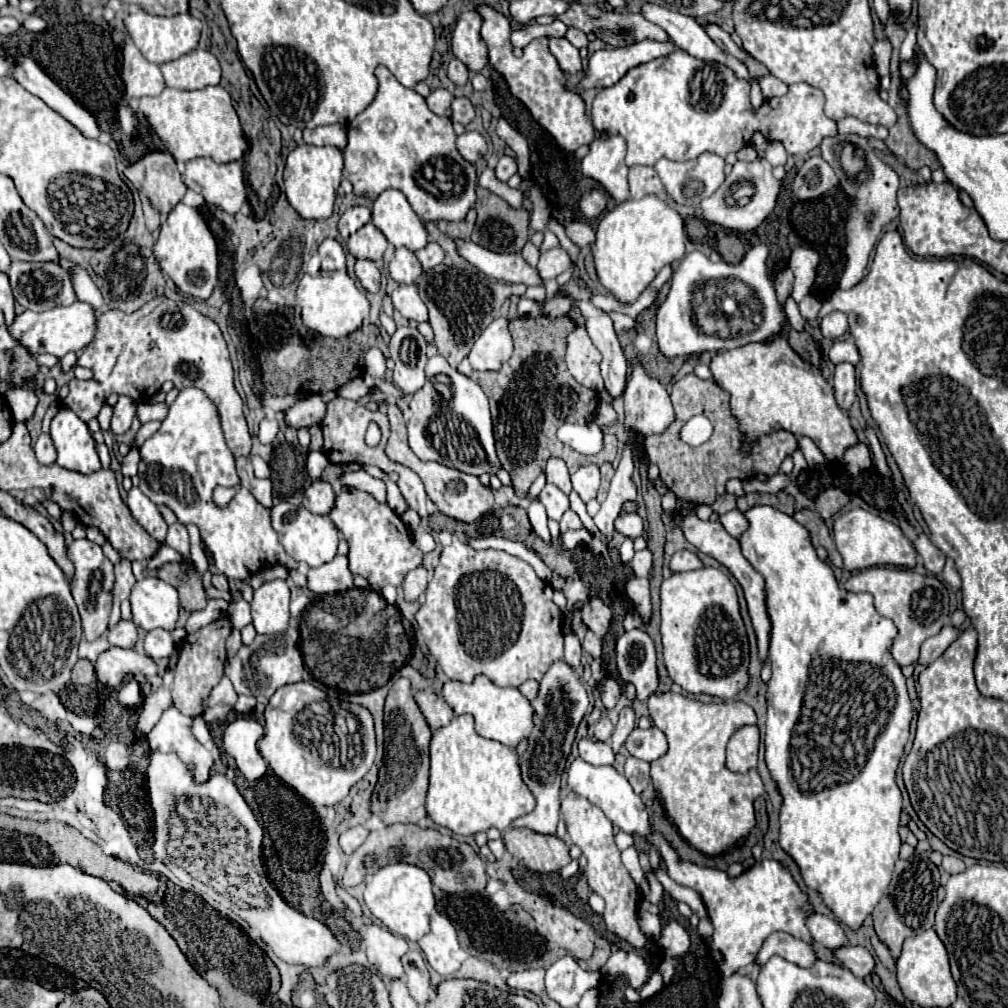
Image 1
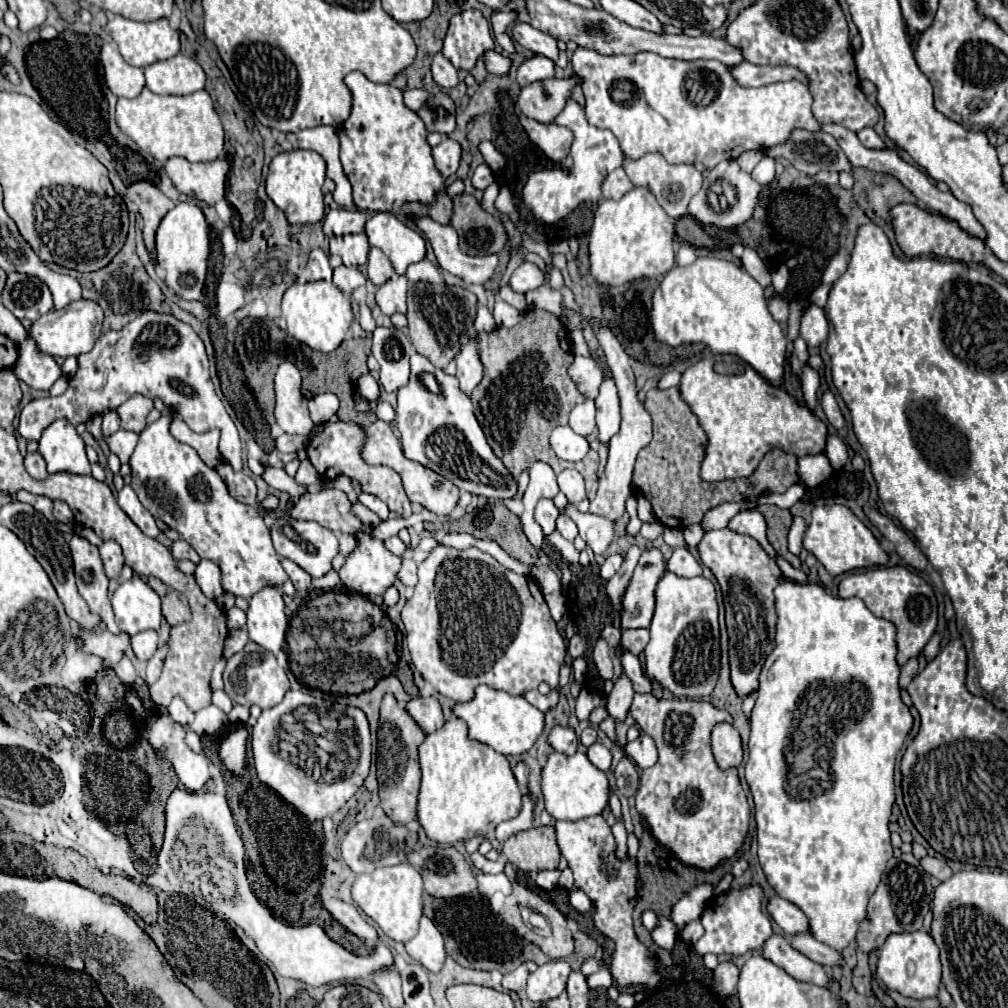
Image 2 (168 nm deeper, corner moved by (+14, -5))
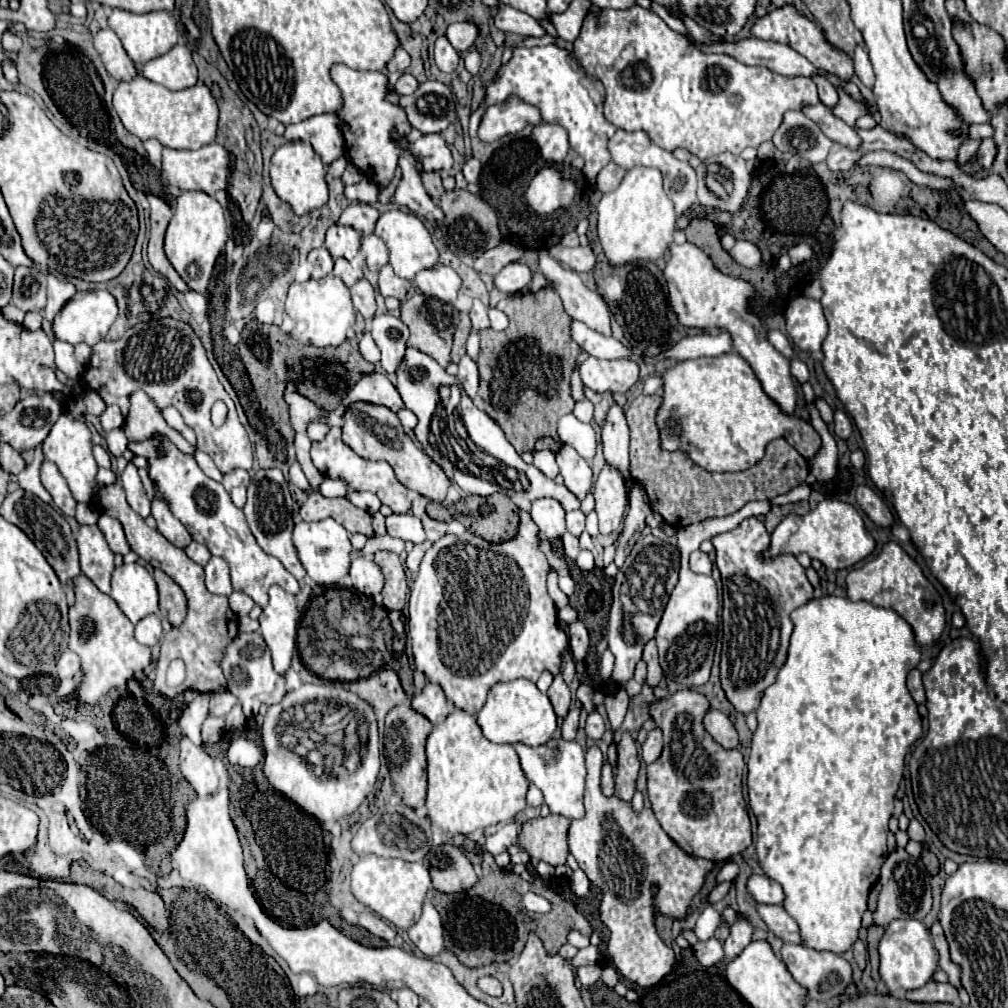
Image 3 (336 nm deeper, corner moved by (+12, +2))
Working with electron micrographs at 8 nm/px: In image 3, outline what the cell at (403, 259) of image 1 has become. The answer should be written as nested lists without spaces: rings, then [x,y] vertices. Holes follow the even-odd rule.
[[[364,235],[362,251],[370,271],[380,271],[388,263],[388,247],[382,243],[382,239],[378,239],[378,235]]]

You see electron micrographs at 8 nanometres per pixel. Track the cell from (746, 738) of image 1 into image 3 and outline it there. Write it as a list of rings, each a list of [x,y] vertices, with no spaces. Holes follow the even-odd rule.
[[[710,709],[706,719],[704,719],[704,727],[714,737],[714,741],[720,743],[724,749],[736,749],[738,747],[738,731],[726,713]]]

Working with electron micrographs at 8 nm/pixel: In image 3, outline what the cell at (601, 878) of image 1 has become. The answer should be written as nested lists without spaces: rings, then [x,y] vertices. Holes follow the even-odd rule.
[[[598,747],[586,750],[585,815],[570,823],[568,847],[590,883],[602,889],[600,919],[610,929],[608,955],[618,973],[640,987],[654,987],[672,971],[674,951],[662,943],[652,923],[652,885],[660,883],[662,913],[682,919],[690,899],[700,891],[704,875],[714,863],[686,855],[660,827],[652,809],[640,815],[618,797],[604,797],[600,791],[602,753]]]

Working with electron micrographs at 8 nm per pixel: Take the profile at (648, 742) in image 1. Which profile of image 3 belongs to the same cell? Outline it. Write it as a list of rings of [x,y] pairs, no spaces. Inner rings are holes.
[[[652,729],[646,737],[646,741],[642,743],[642,759],[646,763],[652,763],[654,759],[658,759],[662,751],[662,731],[660,729]]]

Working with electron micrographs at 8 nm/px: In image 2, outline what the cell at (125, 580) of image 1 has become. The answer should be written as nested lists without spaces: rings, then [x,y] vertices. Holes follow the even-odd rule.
[[[106,540],[106,542],[100,546],[100,556],[102,556],[102,560],[104,560],[106,576],[108,576],[110,580],[112,580],[112,578],[118,578],[122,566],[124,566],[124,554],[122,554],[120,544],[114,542],[114,540]]]

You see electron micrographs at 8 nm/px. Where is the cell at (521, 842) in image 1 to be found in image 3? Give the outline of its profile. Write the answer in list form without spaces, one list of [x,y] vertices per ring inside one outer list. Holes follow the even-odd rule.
[[[562,815],[530,819],[522,825],[516,845],[524,849],[532,859],[546,861],[554,867],[564,865],[568,857],[568,843],[566,843],[568,825],[570,819]]]

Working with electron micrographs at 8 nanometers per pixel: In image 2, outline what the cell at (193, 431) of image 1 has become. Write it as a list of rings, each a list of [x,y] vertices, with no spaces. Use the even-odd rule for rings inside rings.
[[[162,414],[160,420],[146,426],[146,430],[140,434],[138,446],[130,458],[132,488],[138,494],[142,506],[146,510],[150,510],[150,514],[154,518],[162,516],[162,522],[168,528],[176,530],[180,534],[180,538],[186,540],[200,554],[200,558],[212,560],[222,568],[222,582],[224,582],[226,592],[240,596],[244,600],[250,600],[256,592],[260,592],[268,586],[280,588],[288,580],[288,574],[280,566],[280,560],[278,560],[278,554],[272,546],[270,530],[264,524],[264,518],[256,512],[254,506],[246,506],[246,504],[236,502],[228,494],[226,484],[222,482],[218,472],[214,468],[208,468],[200,460],[198,452],[192,446],[186,446],[186,444],[172,438],[172,434],[168,430],[170,420],[172,420],[172,414]]]

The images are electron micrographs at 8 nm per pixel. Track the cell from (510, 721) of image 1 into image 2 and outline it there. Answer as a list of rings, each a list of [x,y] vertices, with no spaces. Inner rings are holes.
[[[478,686],[474,700],[466,704],[456,704],[454,714],[466,720],[470,728],[470,738],[492,746],[504,756],[520,756],[528,752],[544,730],[544,712],[532,706],[524,696],[514,696],[508,692],[498,692],[488,686]]]

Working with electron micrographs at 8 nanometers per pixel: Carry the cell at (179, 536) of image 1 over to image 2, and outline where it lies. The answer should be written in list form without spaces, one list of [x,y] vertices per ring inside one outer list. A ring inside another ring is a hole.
[[[176,540],[176,542],[172,542],[172,556],[176,558],[176,560],[190,560],[190,562],[194,562],[194,564],[198,564],[200,562],[200,556],[194,552],[194,548],[188,544],[188,542],[184,542],[184,540]]]

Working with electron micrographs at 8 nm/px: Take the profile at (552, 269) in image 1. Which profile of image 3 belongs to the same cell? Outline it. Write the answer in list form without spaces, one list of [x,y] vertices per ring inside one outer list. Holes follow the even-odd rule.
[[[510,263],[506,265],[494,279],[494,285],[502,291],[502,293],[516,293],[522,291],[528,283],[532,281],[532,271],[526,263]]]

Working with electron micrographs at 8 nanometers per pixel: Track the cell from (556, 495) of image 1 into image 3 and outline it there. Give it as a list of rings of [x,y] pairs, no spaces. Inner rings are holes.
[[[536,499],[532,503],[532,521],[544,533],[546,539],[556,539],[566,533],[564,527],[564,509],[556,499]]]

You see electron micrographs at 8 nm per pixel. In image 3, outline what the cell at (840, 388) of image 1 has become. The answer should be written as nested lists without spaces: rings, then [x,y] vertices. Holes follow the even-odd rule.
[[[834,411],[834,431],[836,431],[836,435],[840,435],[842,439],[846,439],[846,437],[852,433],[852,423],[850,423],[850,419],[846,417],[846,413]]]

